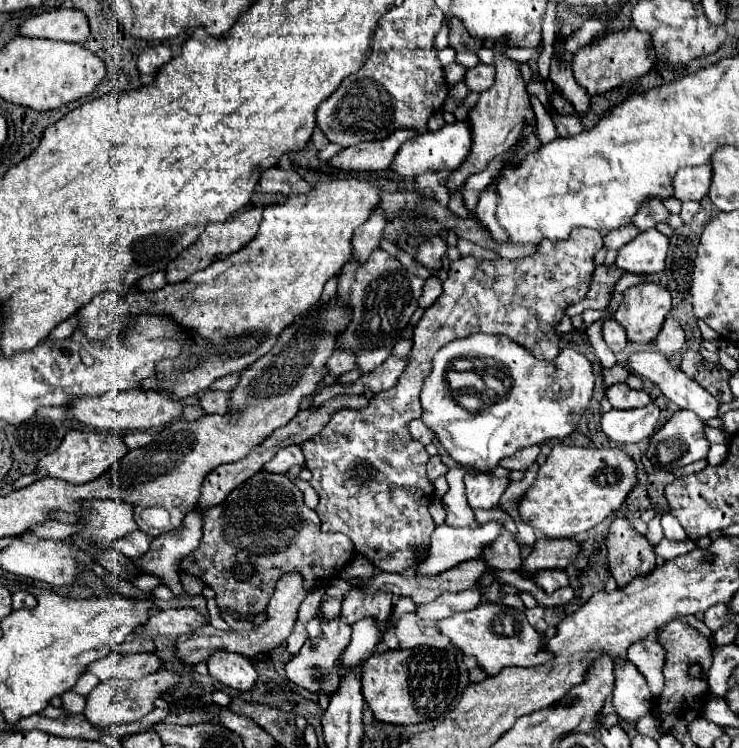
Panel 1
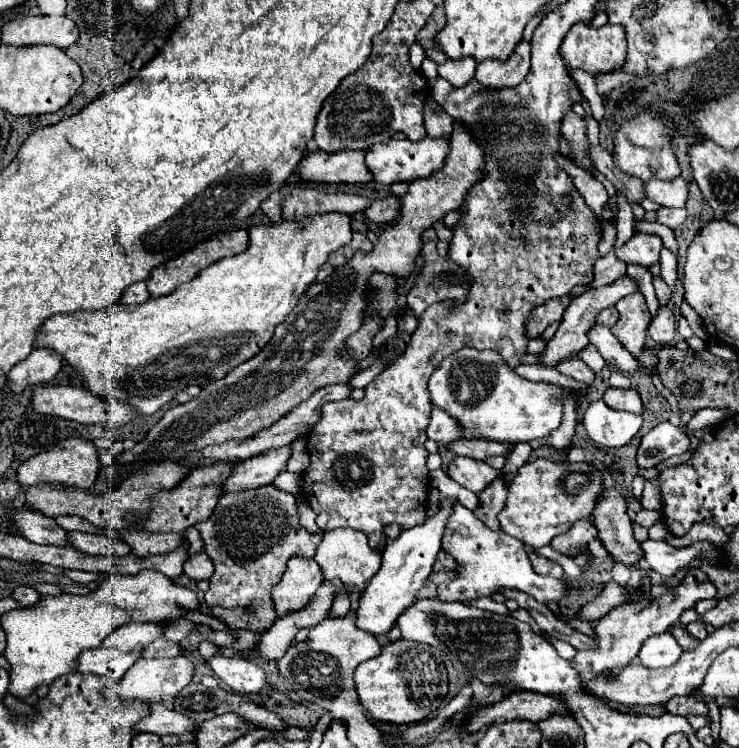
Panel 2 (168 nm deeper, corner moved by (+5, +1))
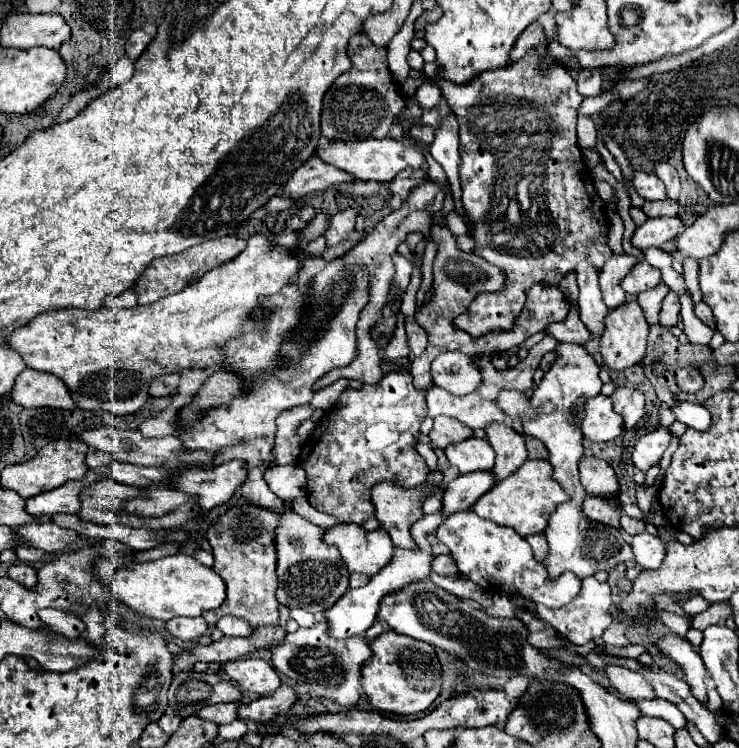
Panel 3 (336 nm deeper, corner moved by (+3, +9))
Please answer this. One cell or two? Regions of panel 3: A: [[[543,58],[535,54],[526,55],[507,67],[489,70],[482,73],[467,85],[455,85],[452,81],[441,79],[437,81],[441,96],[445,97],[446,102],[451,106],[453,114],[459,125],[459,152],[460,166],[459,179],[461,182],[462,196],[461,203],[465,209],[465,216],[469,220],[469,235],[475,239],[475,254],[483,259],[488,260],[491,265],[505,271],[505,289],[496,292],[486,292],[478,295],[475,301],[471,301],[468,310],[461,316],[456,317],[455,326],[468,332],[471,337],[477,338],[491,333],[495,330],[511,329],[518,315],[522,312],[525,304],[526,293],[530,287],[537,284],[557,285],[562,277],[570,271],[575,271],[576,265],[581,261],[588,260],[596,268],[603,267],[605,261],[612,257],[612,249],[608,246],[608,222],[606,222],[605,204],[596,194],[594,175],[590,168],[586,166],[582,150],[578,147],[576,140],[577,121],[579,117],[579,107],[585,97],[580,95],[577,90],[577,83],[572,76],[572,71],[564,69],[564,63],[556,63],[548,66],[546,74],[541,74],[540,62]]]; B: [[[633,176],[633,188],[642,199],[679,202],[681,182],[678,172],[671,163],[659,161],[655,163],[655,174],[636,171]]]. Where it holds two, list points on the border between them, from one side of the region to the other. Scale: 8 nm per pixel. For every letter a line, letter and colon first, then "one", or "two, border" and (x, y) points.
A: one
B: two, border (655, 173), (664, 185), (666, 199)

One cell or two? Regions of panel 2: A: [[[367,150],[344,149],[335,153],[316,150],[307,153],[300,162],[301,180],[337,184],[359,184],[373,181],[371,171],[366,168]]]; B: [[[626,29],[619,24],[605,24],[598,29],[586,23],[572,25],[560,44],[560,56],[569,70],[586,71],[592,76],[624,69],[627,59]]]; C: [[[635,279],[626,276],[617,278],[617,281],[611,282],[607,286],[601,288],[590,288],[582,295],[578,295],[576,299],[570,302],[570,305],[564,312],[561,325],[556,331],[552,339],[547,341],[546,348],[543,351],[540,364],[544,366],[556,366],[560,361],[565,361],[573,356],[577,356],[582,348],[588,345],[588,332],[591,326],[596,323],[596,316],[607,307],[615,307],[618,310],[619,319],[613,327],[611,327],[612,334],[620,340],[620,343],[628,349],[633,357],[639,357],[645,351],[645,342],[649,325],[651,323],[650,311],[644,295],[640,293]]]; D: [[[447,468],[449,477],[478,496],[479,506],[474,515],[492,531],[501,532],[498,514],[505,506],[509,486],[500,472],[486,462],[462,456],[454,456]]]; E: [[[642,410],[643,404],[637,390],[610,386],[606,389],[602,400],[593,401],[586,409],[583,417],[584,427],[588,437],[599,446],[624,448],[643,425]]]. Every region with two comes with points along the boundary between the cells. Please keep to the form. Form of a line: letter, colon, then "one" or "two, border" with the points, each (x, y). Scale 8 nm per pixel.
A: one
B: one
C: two, border (638, 291), (622, 296), (615, 303), (615, 306)
D: two, border (500, 475), (488, 485), (478, 495)
E: two, border (600, 400), (603, 400), (616, 410), (626, 410), (641, 414)

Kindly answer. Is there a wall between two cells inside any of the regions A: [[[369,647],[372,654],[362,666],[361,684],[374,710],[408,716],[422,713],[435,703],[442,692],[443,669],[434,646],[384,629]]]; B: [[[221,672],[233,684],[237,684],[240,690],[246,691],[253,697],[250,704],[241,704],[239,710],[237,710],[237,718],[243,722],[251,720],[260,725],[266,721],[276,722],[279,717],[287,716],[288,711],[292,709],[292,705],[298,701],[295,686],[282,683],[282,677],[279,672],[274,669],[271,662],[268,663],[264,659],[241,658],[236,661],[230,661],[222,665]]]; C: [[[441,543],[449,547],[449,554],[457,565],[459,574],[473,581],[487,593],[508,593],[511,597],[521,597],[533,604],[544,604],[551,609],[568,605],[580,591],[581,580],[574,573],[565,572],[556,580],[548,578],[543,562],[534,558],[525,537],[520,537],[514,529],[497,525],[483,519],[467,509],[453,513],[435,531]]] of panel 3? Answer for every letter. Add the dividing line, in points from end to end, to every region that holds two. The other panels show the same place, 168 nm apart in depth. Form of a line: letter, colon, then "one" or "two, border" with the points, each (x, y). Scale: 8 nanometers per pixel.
A: one
B: two, border (282, 683), (270, 694), (253, 697)
C: one

